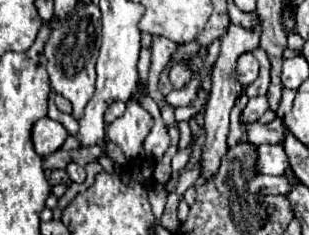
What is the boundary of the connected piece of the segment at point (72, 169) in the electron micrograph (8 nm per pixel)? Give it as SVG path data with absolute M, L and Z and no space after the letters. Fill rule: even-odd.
M69 163L69 165L65 167L65 171L67 171L67 175L69 175L71 181L75 181L75 183L83 183L83 181L85 181L85 169L83 169L81 165Z

